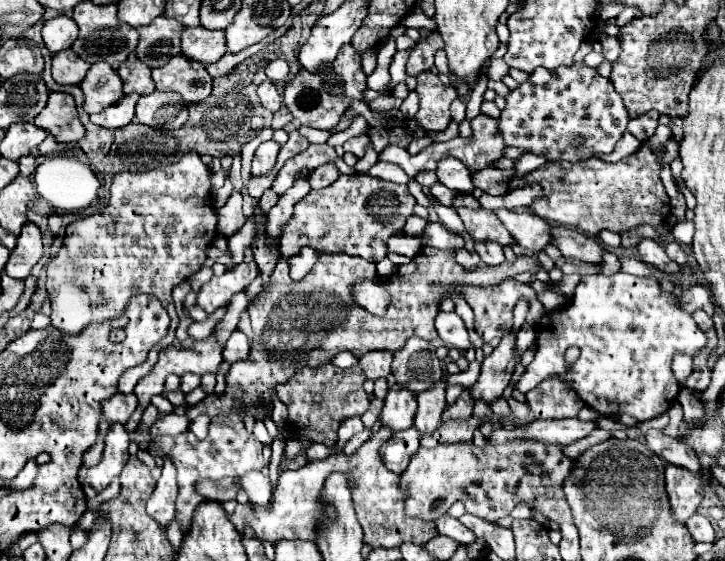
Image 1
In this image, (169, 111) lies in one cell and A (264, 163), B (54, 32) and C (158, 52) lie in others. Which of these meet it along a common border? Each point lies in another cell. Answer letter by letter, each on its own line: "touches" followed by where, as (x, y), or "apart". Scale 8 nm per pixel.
A: apart
B: apart
C: apart

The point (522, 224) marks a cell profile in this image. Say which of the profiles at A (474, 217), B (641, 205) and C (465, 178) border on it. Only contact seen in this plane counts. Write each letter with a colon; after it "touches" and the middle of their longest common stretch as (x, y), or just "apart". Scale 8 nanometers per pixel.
A: touches (503, 226)
B: touches (541, 217)
C: apart

